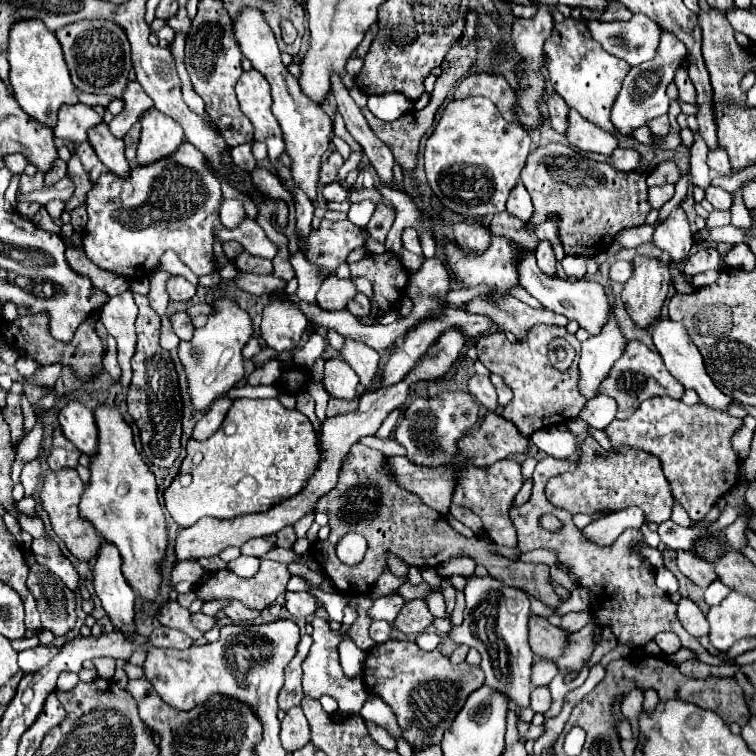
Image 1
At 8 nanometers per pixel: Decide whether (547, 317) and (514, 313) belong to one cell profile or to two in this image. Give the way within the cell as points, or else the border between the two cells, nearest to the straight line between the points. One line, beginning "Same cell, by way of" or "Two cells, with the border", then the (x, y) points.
Same cell, by way of (531, 317)

